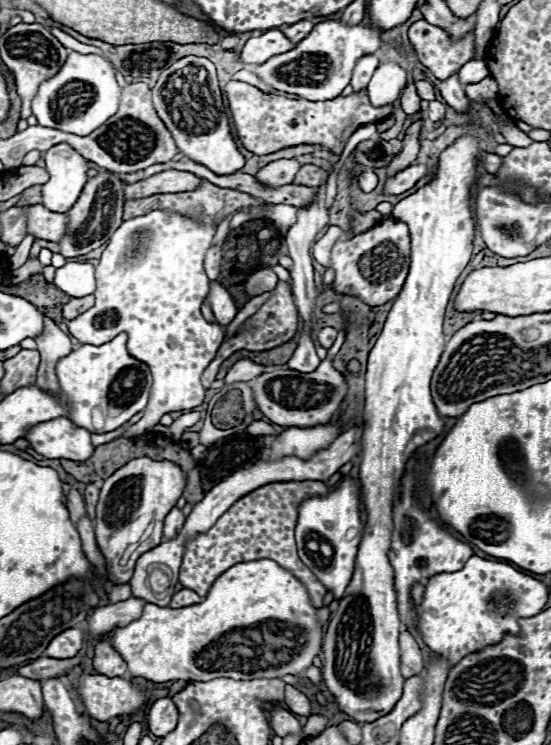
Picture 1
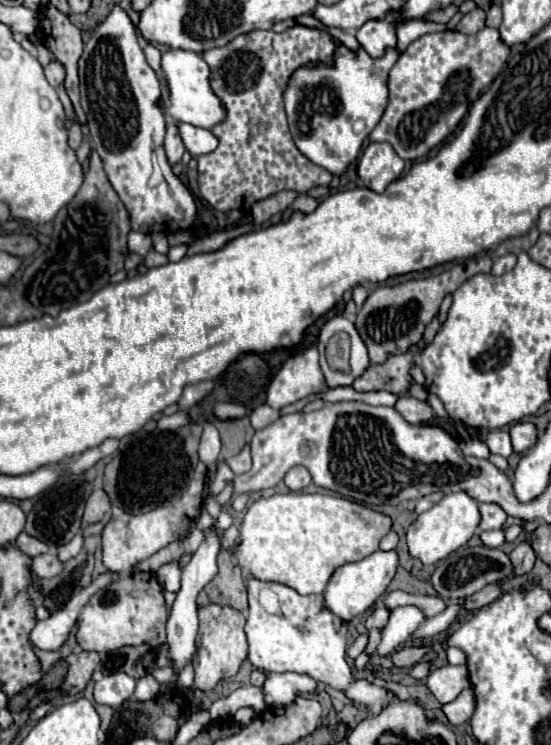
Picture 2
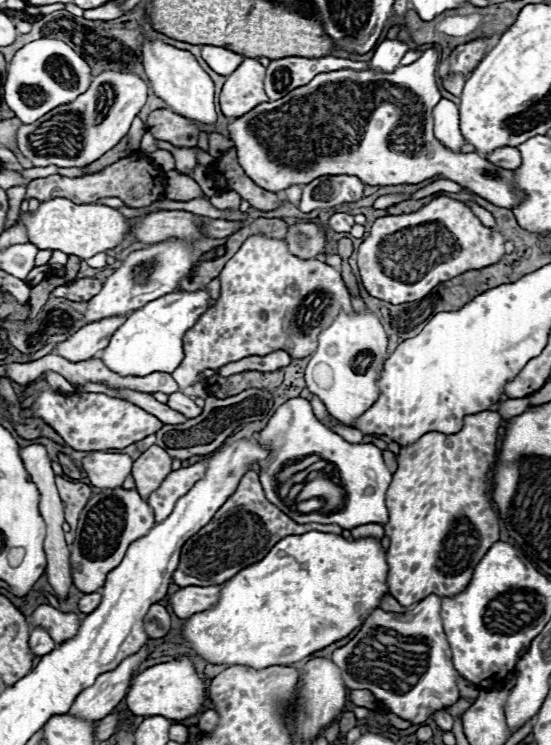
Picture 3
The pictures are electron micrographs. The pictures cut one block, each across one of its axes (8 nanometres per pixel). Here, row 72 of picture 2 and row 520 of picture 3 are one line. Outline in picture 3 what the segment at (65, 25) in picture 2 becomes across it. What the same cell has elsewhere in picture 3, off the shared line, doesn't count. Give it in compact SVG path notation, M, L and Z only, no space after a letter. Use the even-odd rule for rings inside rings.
M56 476L56 486L60 492L60 498L64 502L64 514L66 514L66 522L70 524L70 528L76 528L78 516L82 512L82 508L86 506L86 502L92 496L92 490L88 484L80 484L80 482L70 482L62 476Z

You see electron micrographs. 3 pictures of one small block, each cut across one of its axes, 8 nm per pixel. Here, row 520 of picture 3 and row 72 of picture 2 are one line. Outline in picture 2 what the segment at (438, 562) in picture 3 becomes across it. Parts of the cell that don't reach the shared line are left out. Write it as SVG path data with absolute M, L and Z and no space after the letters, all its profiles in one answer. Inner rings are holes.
M482 28L474 36L466 36L454 30L420 36L398 56L396 64L388 72L388 80L386 80L388 106L378 126L370 132L370 140L392 144L396 154L404 160L416 160L426 156L432 148L444 144L448 136L456 132L456 128L460 126L472 102L480 98L480 94L492 84L492 80L498 76L498 72L506 64L508 54L510 54L510 48L500 40L498 30L494 28Z

